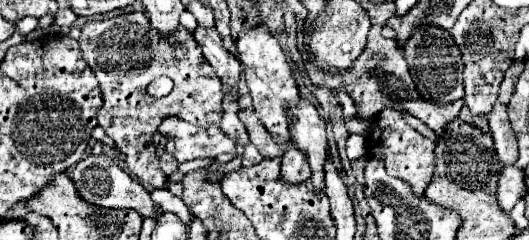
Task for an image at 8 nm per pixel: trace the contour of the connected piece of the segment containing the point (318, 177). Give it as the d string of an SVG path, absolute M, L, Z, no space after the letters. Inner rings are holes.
M300 100L300 104L292 106L292 140L304 152L310 168L312 168L312 186L316 192L324 186L324 164L328 158L328 142L326 142L326 126L320 118L314 104L308 100Z

